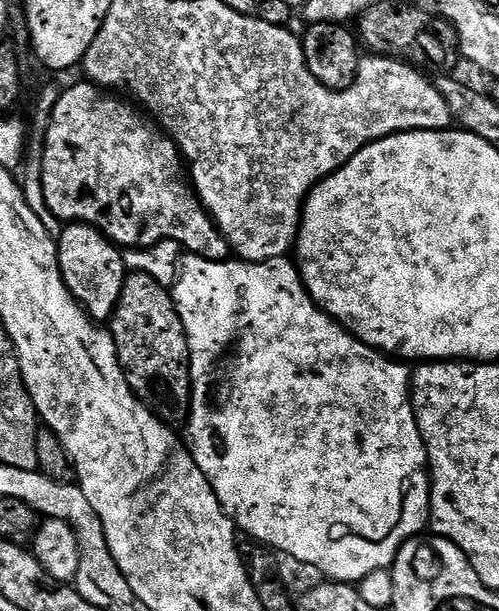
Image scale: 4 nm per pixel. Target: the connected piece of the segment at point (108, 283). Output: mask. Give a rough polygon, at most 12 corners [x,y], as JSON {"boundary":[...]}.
{"boundary":[[73,222],[57,237],[69,292],[92,320],[121,296],[120,247]]}

